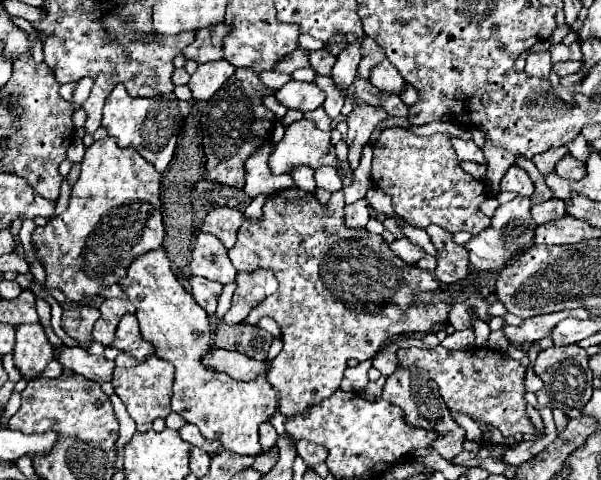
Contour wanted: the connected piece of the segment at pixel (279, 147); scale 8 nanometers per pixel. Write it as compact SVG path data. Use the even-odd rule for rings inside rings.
M306 118L286 128L284 138L276 144L274 154L270 156L272 174L288 174L290 168L298 164L306 164L314 170L320 166L332 166L336 168L344 186L352 182L342 172L342 164L330 142L330 132L318 130L316 124Z

